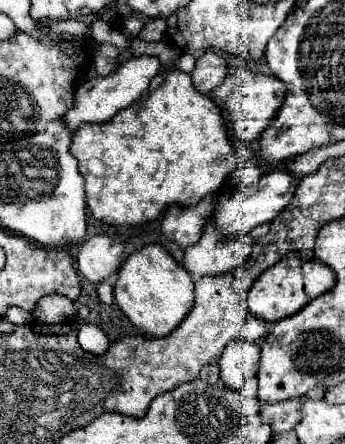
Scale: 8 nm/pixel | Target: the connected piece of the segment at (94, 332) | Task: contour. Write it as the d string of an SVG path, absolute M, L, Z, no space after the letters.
M83 323L79 327L78 342L83 346L83 350L91 354L105 354L109 348L109 338L97 325L93 323Z

